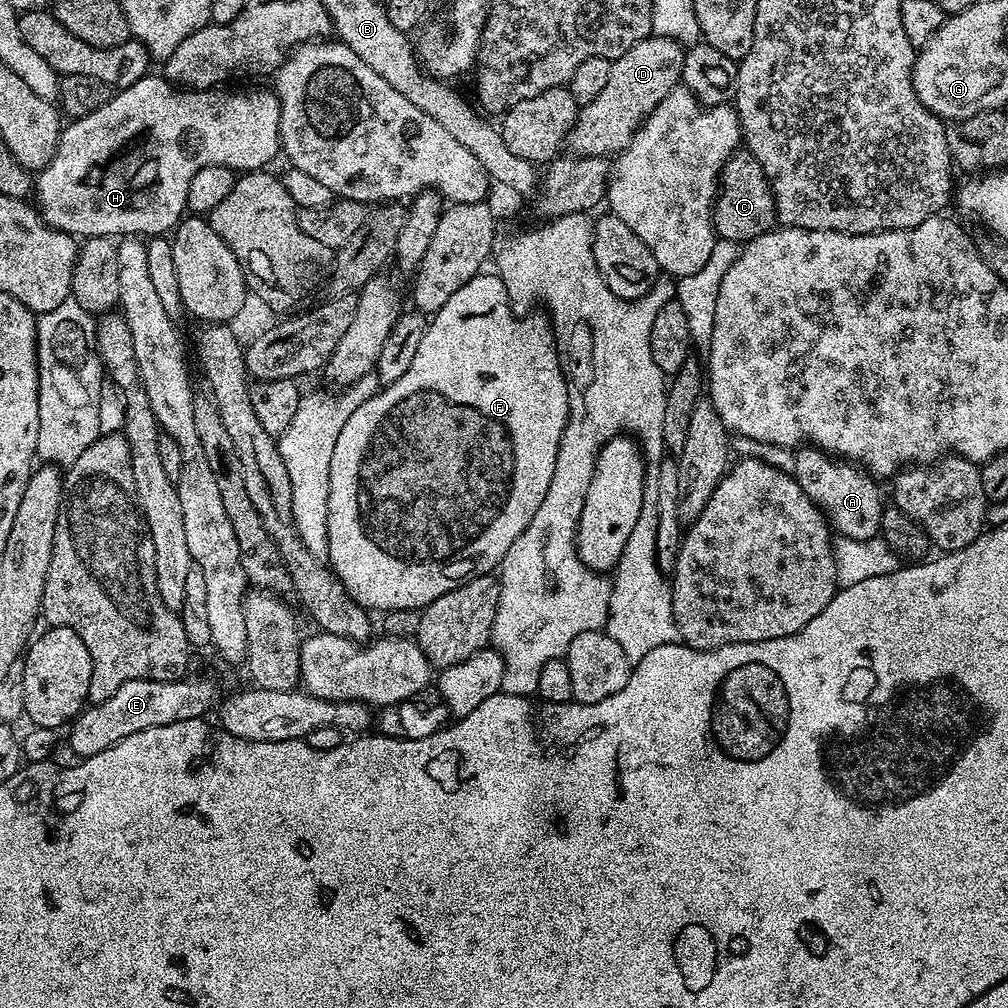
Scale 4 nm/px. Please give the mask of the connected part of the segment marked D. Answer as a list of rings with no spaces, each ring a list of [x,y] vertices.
[[[653,34],[613,60],[605,88],[577,113],[575,125],[566,141],[573,151],[571,153],[606,158],[622,152],[645,117],[670,90],[679,85],[684,54],[683,45],[676,40]]]

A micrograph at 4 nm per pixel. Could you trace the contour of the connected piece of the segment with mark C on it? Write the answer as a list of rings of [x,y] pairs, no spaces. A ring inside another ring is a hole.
[[[736,151],[720,171],[720,190],[712,207],[712,221],[719,239],[735,242],[747,242],[777,227],[776,199],[768,185],[768,176],[752,152]]]

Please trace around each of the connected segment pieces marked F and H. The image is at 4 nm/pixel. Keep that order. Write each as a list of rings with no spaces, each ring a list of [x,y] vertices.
[[[479,274],[473,277],[472,280],[466,282],[460,290],[455,291],[447,299],[446,304],[431,317],[425,334],[422,336],[422,342],[418,345],[418,354],[414,354],[414,362],[410,362],[410,370],[406,370],[406,374],[402,374],[402,378],[398,378],[398,382],[383,385],[370,399],[358,405],[350,414],[350,418],[346,418],[346,422],[338,434],[338,442],[334,442],[334,454],[330,458],[328,554],[326,560],[342,586],[364,609],[375,610],[374,608],[377,608],[380,612],[404,612],[407,608],[423,610],[428,607],[430,602],[434,602],[434,598],[442,598],[442,594],[450,594],[450,590],[454,590],[474,578],[495,573],[500,567],[506,550],[510,550],[510,546],[514,546],[514,538],[518,538],[518,534],[522,534],[522,530],[526,530],[526,526],[530,526],[530,518],[534,518],[534,513],[537,512],[538,506],[542,506],[542,498],[546,498],[546,490],[550,490],[550,478],[554,478],[554,462],[558,458],[558,446],[564,433],[564,427],[568,425],[568,381],[564,379],[564,370],[560,367],[560,356],[554,351],[554,337],[549,317],[544,314],[541,314],[541,316],[524,314],[524,317],[519,320],[512,313],[514,305],[509,300],[503,284],[500,283],[499,275],[491,275]]]
[[[155,74],[143,76],[130,86],[119,89],[98,110],[85,116],[77,116],[71,122],[63,125],[60,133],[60,145],[56,147],[54,158],[45,168],[39,169],[34,180],[34,204],[40,216],[48,223],[48,227],[68,232],[77,238],[89,236],[110,236],[123,238],[139,234],[144,238],[162,236],[171,233],[180,223],[188,207],[190,182],[194,174],[202,170],[202,166],[226,166],[237,173],[255,172],[269,167],[268,164],[275,158],[276,152],[281,151],[280,146],[280,99],[275,91],[268,92],[224,92],[228,90],[185,90],[167,79],[164,80]]]

